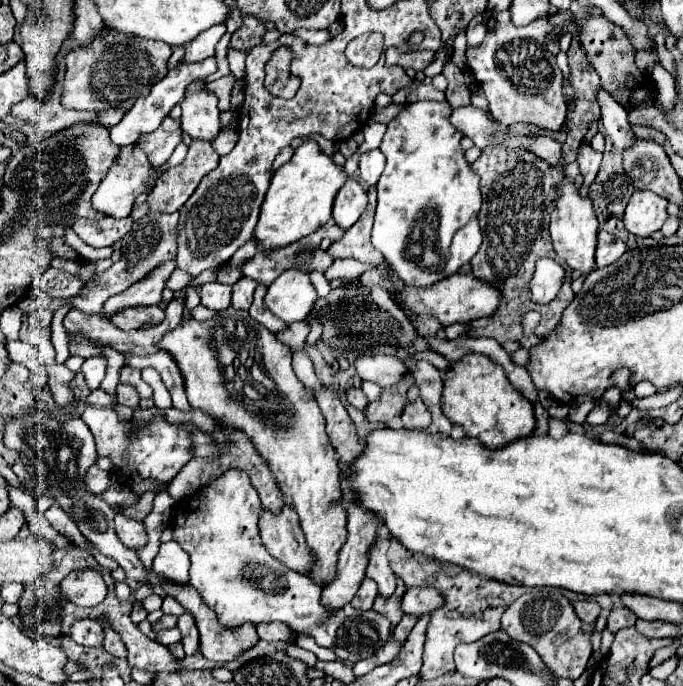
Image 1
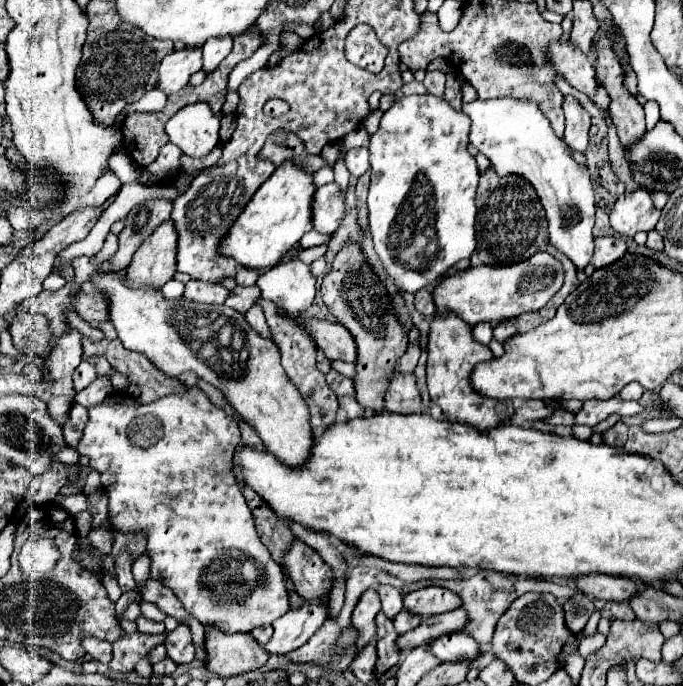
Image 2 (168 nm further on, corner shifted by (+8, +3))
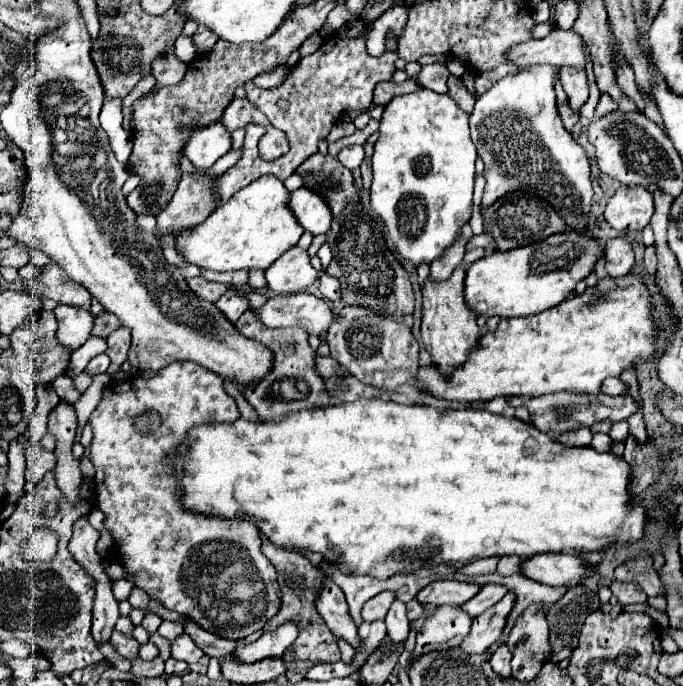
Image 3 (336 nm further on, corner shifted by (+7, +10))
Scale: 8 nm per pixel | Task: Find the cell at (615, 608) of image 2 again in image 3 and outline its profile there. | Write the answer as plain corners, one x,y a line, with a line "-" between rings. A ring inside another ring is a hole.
612,583
610,585
612,595
618,599
620,605
634,605
634,603
646,603
646,593
642,593
636,585
626,585
626,583

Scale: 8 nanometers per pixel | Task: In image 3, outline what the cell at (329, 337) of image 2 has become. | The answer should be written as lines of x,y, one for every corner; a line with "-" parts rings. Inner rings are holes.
312,293
276,295
256,311
266,327
302,327
306,333
318,337
326,335
338,313

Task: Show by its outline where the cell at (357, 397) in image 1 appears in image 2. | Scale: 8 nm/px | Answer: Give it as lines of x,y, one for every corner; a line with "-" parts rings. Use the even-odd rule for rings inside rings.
329,370
325,374
325,382
327,386
337,394
337,396
351,396
355,390
353,390
353,380
339,374
337,370

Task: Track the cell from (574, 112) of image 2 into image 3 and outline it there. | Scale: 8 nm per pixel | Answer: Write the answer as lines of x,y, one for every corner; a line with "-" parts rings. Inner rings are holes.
562,67
558,73
562,87
568,95
568,103
570,109
580,111
582,105
588,101
588,81
586,81
586,73
582,69
570,69
570,67

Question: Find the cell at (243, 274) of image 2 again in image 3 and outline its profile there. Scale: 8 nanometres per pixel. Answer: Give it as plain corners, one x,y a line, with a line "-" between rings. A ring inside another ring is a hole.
250,269
248,271
248,285
252,289
262,289
267,286
266,279
264,279
264,271
262,269

